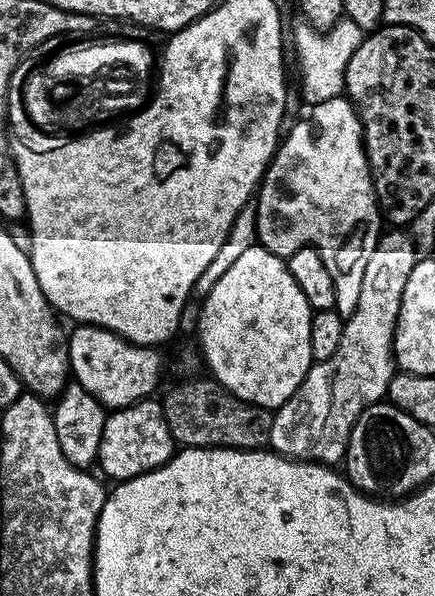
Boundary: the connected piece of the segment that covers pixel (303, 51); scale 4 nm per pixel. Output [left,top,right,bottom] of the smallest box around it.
[290,17,360,104]

